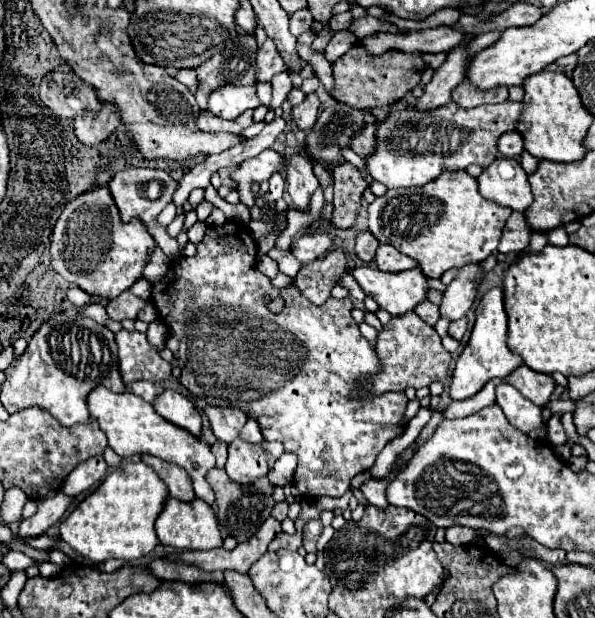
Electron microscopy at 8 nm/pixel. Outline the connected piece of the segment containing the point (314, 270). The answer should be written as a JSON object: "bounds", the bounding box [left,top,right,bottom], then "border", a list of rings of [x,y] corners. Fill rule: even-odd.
{"bounds":[294,249,346,305],"border":[[[342,249],[330,251],[322,259],[302,267],[294,277],[294,287],[312,303],[322,305],[342,273],[346,273],[346,253]]]}

